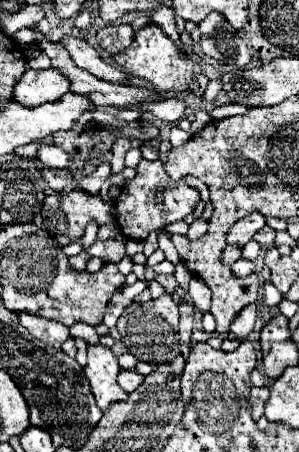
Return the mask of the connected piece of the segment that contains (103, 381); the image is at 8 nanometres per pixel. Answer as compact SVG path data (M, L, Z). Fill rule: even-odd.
M87 345L87 365L83 369L89 379L91 393L95 395L97 405L105 411L109 403L127 399L127 393L117 385L119 373L115 353L105 345Z

